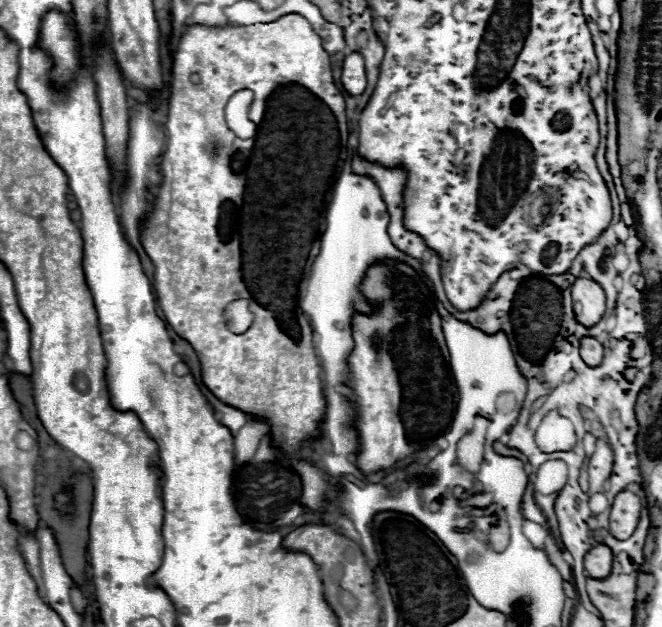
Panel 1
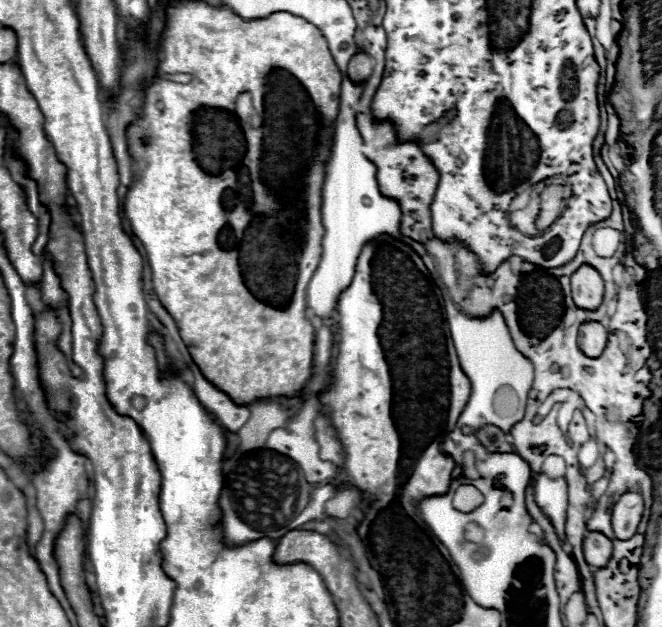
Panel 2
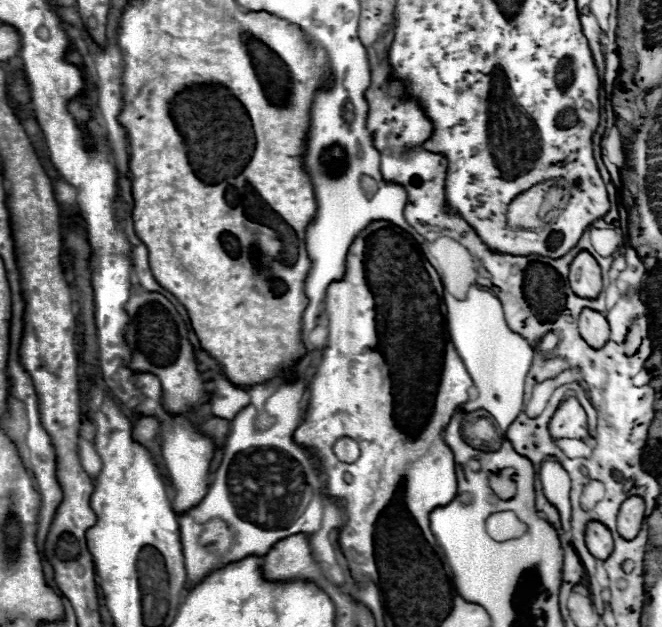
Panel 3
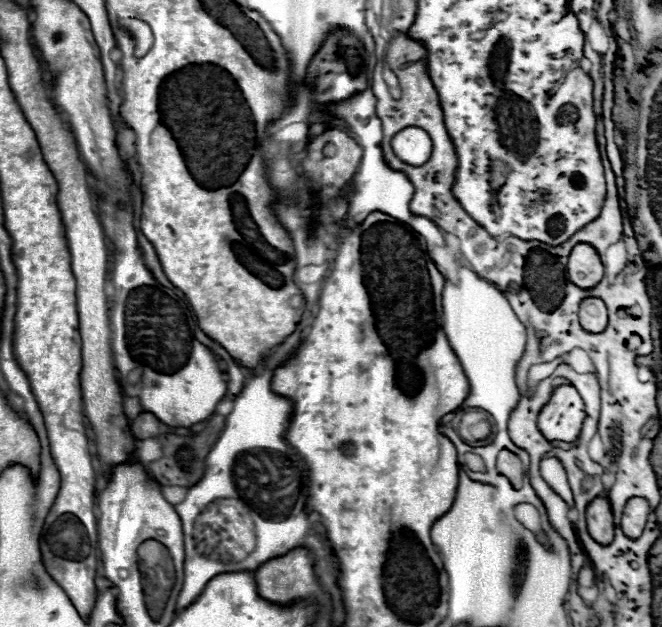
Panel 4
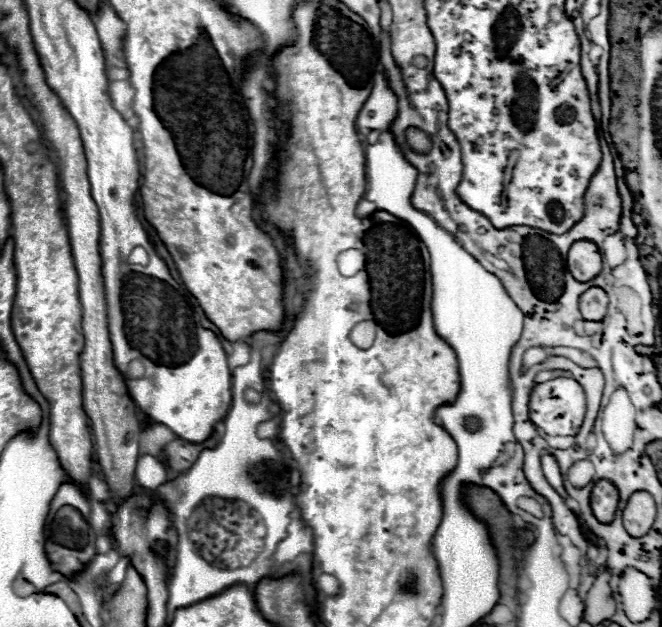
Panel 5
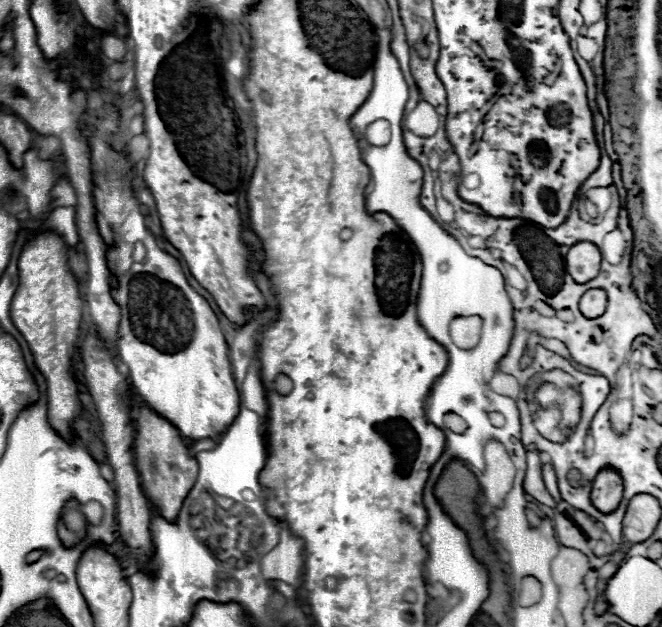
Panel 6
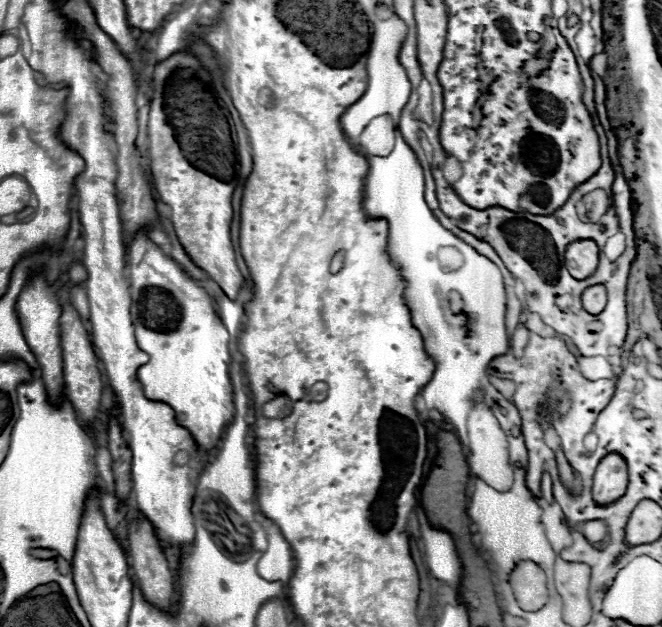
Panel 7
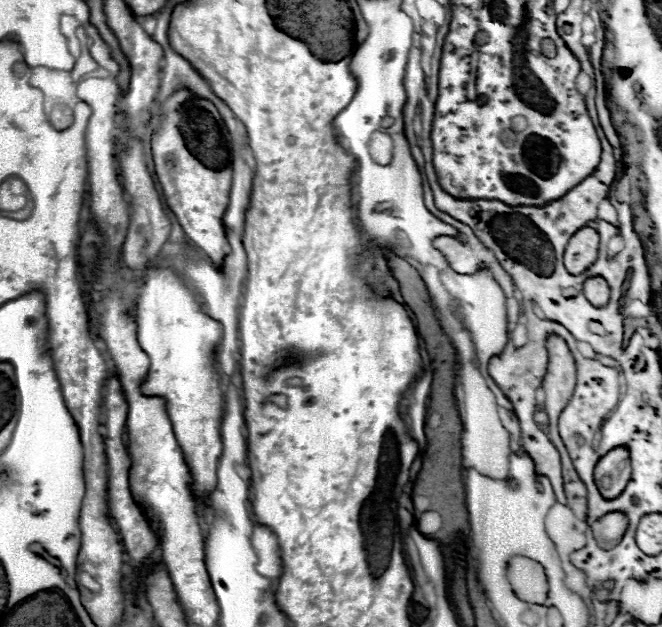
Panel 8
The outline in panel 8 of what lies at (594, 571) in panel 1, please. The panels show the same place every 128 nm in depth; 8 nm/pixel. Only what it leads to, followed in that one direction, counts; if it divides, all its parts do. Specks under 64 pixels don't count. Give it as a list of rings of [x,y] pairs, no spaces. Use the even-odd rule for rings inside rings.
[[[620,446],[620,448],[614,448],[608,454],[604,454],[594,468],[594,476],[596,476],[596,486],[604,498],[612,500],[612,498],[620,496],[620,492],[626,488],[626,484],[630,480],[628,448]]]

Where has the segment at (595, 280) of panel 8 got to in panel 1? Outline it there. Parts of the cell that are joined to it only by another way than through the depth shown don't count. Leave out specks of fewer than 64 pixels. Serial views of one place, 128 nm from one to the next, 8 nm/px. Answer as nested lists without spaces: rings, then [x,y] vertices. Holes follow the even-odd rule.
[[[584,336],[584,340],[580,342],[580,356],[588,366],[598,366],[604,356],[604,346],[596,338]]]

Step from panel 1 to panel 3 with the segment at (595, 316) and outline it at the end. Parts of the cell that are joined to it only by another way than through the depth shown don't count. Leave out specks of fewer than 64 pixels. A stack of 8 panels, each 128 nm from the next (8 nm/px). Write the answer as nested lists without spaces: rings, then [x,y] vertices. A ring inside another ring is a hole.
[[[580,252],[572,264],[570,264],[570,274],[568,274],[570,288],[580,296],[580,298],[596,298],[602,292],[602,274],[600,266],[594,260],[592,254]]]

